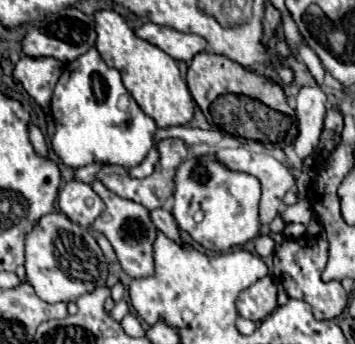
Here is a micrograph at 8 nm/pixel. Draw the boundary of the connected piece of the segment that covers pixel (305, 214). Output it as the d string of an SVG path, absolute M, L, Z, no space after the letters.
M300 195L300 201L292 207L286 207L280 211L280 217L286 221L286 223L302 223L302 225L308 225L308 221L312 219L312 209L310 209L310 203L304 199L304 195Z

